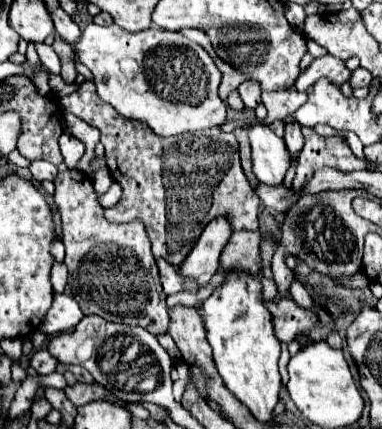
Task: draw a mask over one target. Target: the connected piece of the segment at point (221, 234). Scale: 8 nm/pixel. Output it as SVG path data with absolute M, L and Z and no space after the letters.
M215 218L213 222L209 222L195 248L187 254L187 260L183 260L183 264L179 266L179 274L183 278L193 278L199 290L205 288L213 274L219 270L219 256L229 236L231 228L225 218Z

